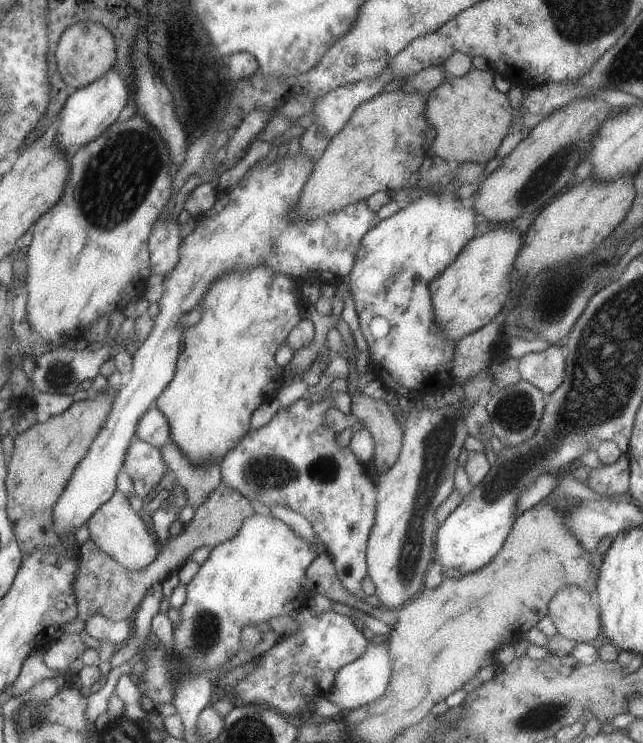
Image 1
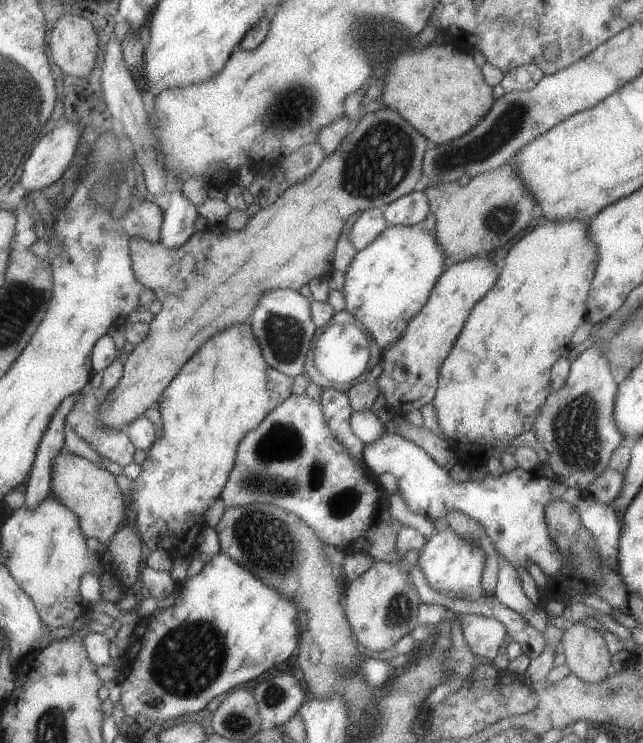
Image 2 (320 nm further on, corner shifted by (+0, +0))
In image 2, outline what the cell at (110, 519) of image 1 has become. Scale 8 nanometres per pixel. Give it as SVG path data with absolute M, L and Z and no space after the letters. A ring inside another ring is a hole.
M68 451L60 452L53 458L50 496L77 518L80 532L86 539L97 539L104 547L119 530L117 526L124 525L123 518L127 512L114 476L100 466Z

